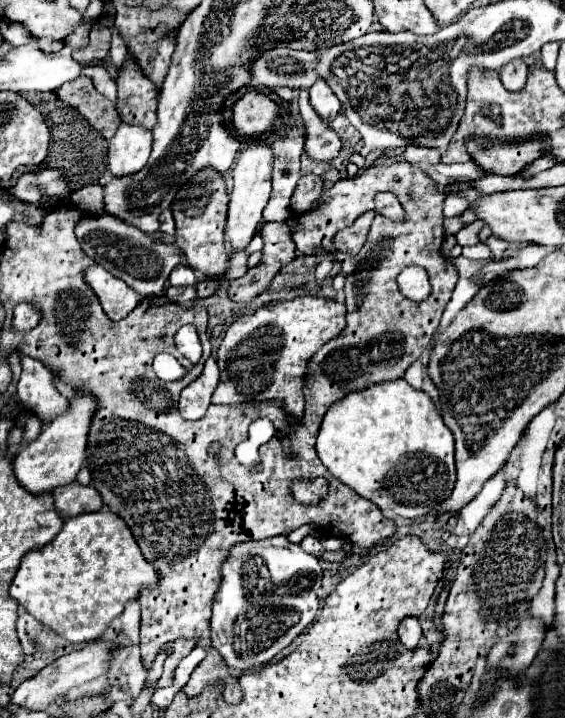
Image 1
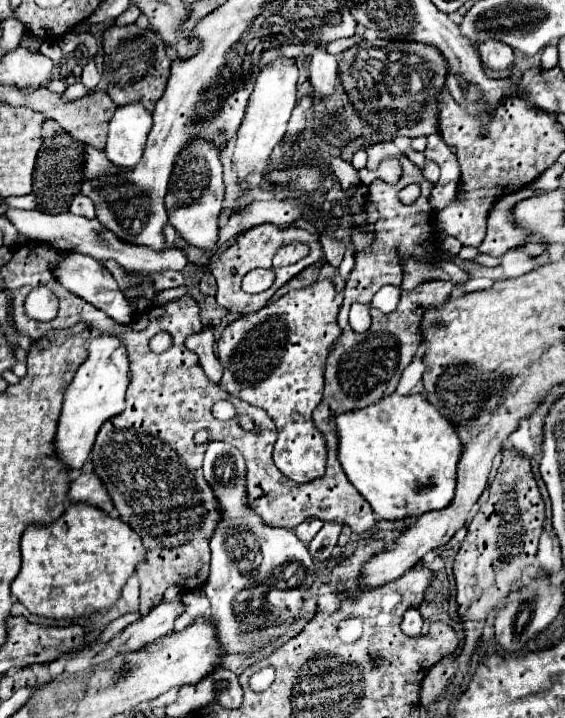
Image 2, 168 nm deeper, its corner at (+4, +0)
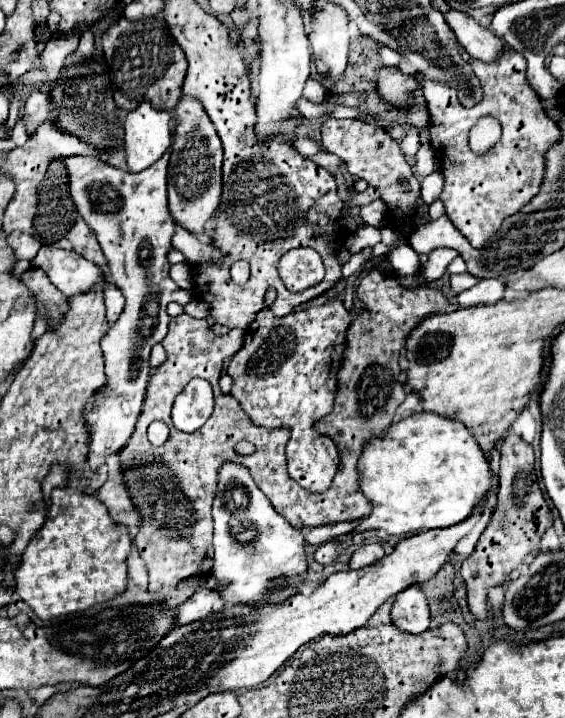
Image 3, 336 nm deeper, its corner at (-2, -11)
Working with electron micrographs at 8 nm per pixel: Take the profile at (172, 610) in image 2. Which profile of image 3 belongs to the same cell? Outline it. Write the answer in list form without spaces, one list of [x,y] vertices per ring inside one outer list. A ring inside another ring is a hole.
[[[201,590],[201,592],[193,594],[189,600],[185,600],[183,604],[179,604],[175,608],[173,628],[187,626],[187,624],[191,624],[195,620],[205,618],[211,612],[211,606],[213,606],[215,600],[217,600],[217,596],[213,592],[207,592],[207,590]]]

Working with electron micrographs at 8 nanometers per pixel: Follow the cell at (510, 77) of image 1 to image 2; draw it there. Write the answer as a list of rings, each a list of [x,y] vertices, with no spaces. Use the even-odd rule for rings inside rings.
[[[483,41],[483,43],[477,43],[477,51],[481,55],[481,61],[483,65],[487,65],[489,69],[507,69],[513,65],[513,49],[501,41]]]

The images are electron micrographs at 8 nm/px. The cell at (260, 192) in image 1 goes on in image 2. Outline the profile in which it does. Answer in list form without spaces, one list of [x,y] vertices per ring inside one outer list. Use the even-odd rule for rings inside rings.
[[[279,57],[259,71],[255,79],[255,89],[249,97],[247,111],[245,111],[245,117],[237,131],[237,141],[235,141],[233,169],[237,171],[239,179],[245,179],[253,171],[267,169],[269,155],[273,147],[283,139],[291,111],[297,103],[297,79],[299,79],[297,61],[287,59],[287,57]]]

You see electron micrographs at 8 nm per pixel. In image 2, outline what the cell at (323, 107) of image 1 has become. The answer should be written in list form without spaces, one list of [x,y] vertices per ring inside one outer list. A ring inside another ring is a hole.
[[[317,45],[309,53],[309,73],[311,73],[311,85],[315,97],[329,97],[335,91],[337,83],[337,59],[335,55],[327,53],[325,45]]]

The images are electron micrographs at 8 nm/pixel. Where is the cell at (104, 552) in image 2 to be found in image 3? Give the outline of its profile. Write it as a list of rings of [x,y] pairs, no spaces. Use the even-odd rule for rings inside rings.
[[[55,488],[53,494],[51,494],[51,506],[49,506],[49,520],[45,520],[45,524],[41,526],[41,530],[31,538],[31,542],[27,544],[25,552],[23,552],[23,560],[21,560],[21,566],[19,570],[15,572],[15,592],[21,596],[21,600],[25,604],[31,606],[31,610],[41,618],[41,620],[51,620],[51,618],[61,618],[61,616],[69,616],[69,614],[75,614],[75,612],[83,612],[95,604],[101,604],[101,602],[109,602],[113,600],[115,596],[123,594],[125,588],[127,588],[127,556],[131,554],[131,538],[127,534],[127,526],[121,526],[121,524],[115,524],[109,514],[107,514],[107,508],[97,500],[93,498],[91,494],[83,494],[81,490],[77,488]]]

